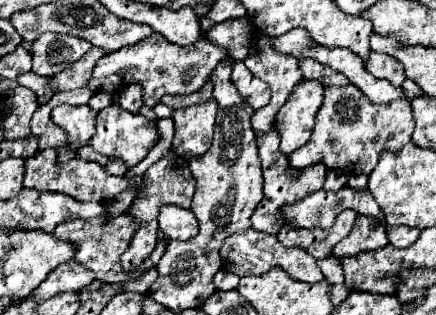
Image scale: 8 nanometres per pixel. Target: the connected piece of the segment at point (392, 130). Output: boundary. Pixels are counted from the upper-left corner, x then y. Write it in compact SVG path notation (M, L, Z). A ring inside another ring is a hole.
M353 84L343 88L325 88L325 100L319 108L311 140L289 154L293 168L323 164L329 170L345 170L345 174L371 174L381 150L401 150L411 142L413 134L411 106L407 100L395 100L385 106L375 106Z

